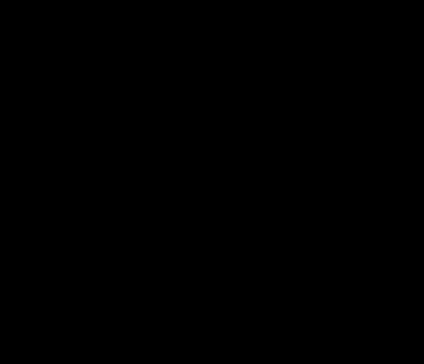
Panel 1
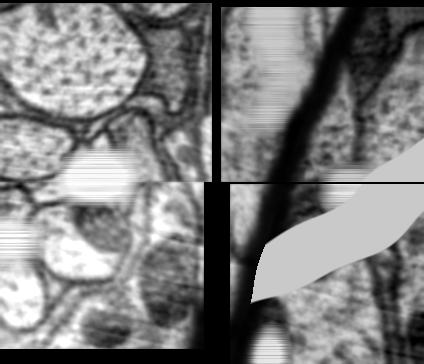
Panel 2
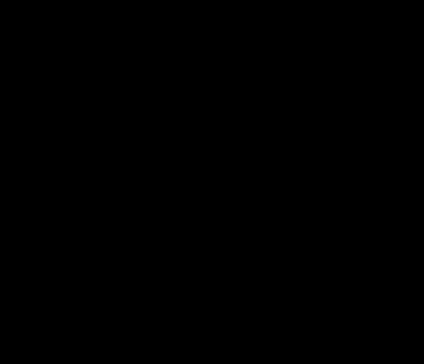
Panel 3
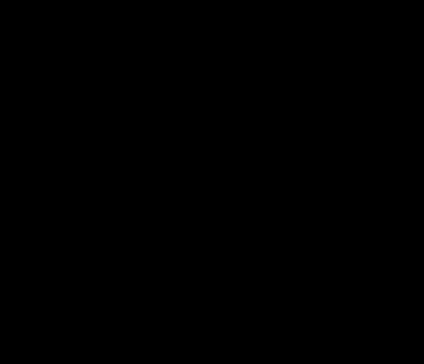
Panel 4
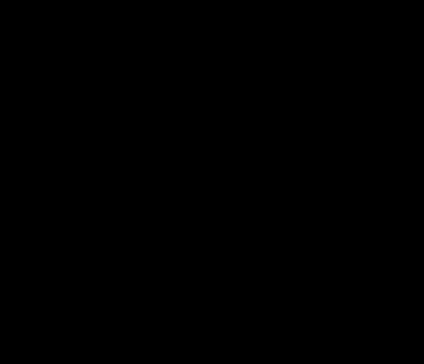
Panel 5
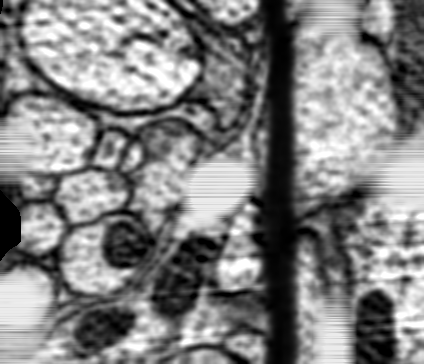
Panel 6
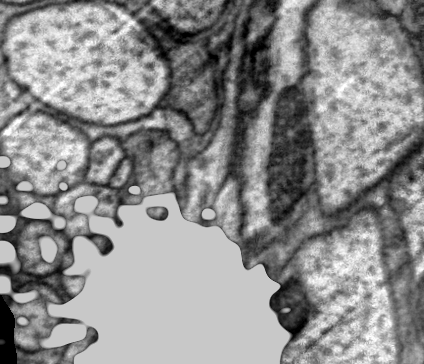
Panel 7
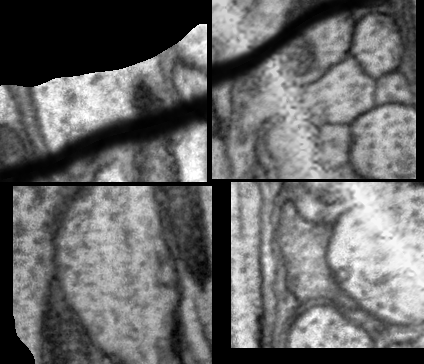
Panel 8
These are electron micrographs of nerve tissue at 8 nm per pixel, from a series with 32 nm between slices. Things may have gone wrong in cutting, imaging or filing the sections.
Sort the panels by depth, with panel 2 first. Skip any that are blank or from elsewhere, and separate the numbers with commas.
2, 8, 6, 7

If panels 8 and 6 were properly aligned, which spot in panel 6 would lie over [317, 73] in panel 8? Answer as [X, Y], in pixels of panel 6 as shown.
[109, 220]

